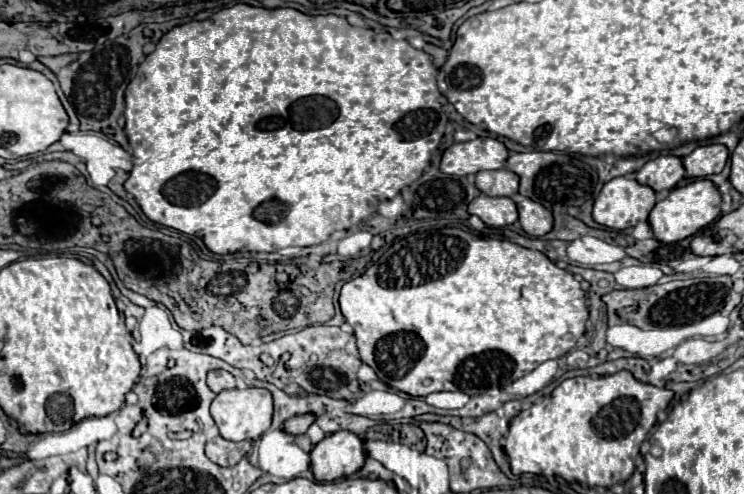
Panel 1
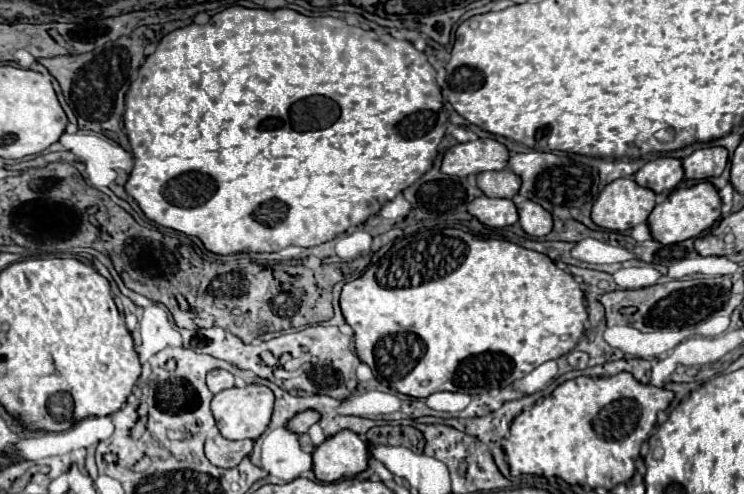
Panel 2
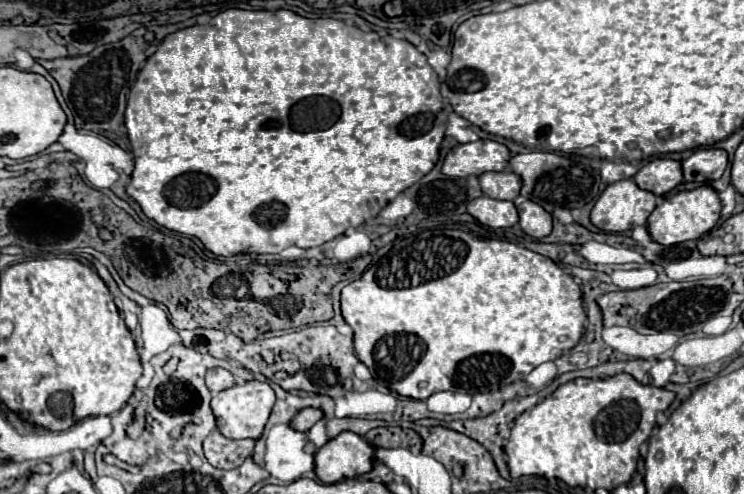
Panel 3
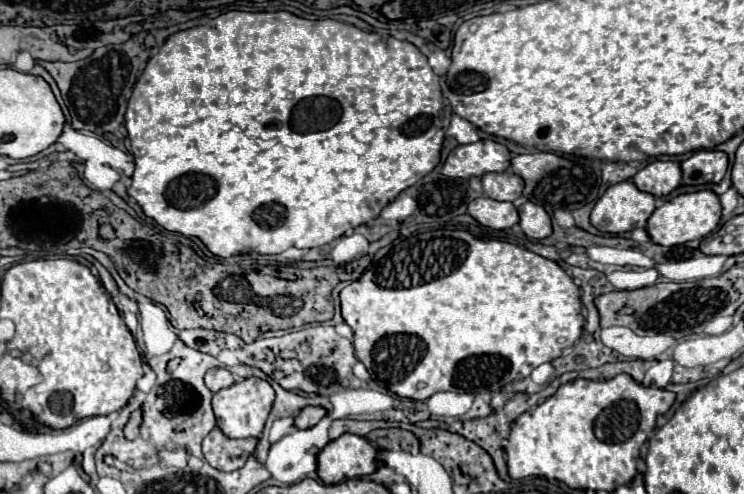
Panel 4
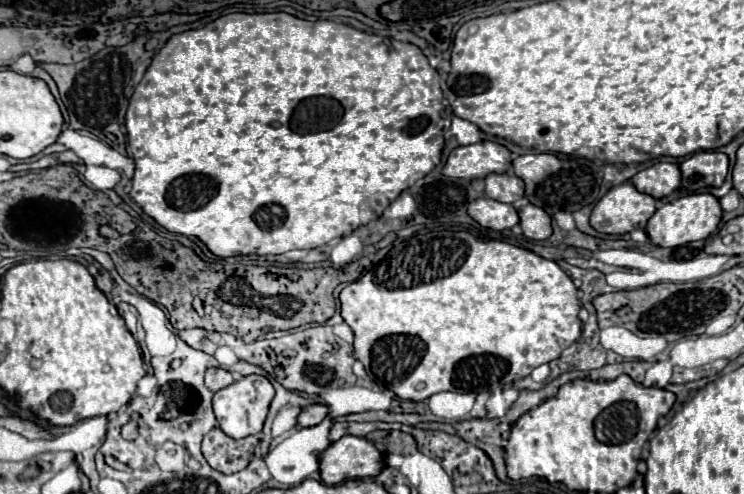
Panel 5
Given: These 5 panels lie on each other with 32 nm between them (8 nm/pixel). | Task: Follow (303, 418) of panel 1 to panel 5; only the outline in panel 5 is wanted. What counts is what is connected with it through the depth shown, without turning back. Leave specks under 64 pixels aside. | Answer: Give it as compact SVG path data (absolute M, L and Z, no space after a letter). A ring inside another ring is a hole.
M312 404L312 406L306 406L300 416L298 416L298 424L300 426L316 426L320 424L324 418L328 416L328 408L324 404Z

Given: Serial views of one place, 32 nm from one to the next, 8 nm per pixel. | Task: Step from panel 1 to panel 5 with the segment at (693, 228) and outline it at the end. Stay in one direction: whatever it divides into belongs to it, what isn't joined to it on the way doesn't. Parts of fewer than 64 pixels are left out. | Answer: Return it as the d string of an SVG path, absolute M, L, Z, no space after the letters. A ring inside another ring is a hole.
M692 194L692 196L682 196L676 198L670 204L660 206L654 216L648 220L646 234L652 244L662 246L662 248L678 248L688 242L696 240L706 240L710 234L716 232L718 224L722 218L722 208L718 204L718 198L712 194Z

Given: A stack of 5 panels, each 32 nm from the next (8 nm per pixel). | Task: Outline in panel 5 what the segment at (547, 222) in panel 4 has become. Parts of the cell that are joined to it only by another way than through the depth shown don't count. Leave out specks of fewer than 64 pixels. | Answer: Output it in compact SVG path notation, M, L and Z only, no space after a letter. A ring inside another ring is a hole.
M526 204L518 210L518 216L520 216L520 228L526 238L546 240L552 234L550 216L542 208L538 208L534 204Z

